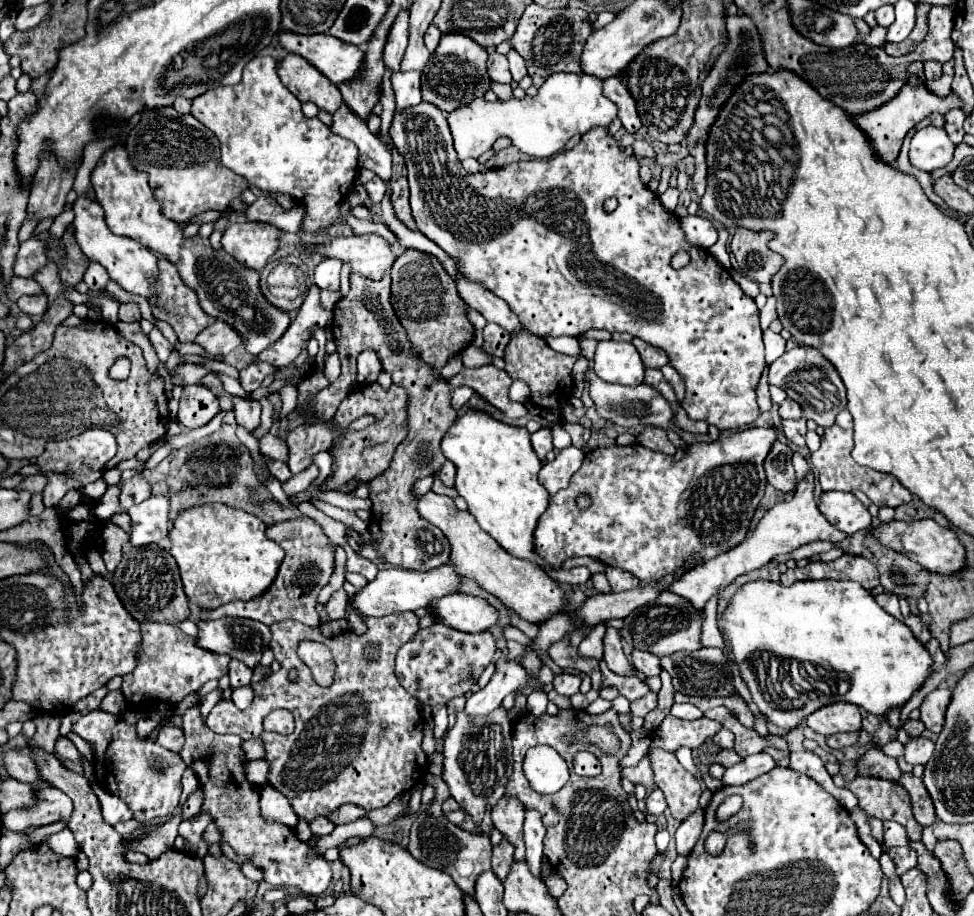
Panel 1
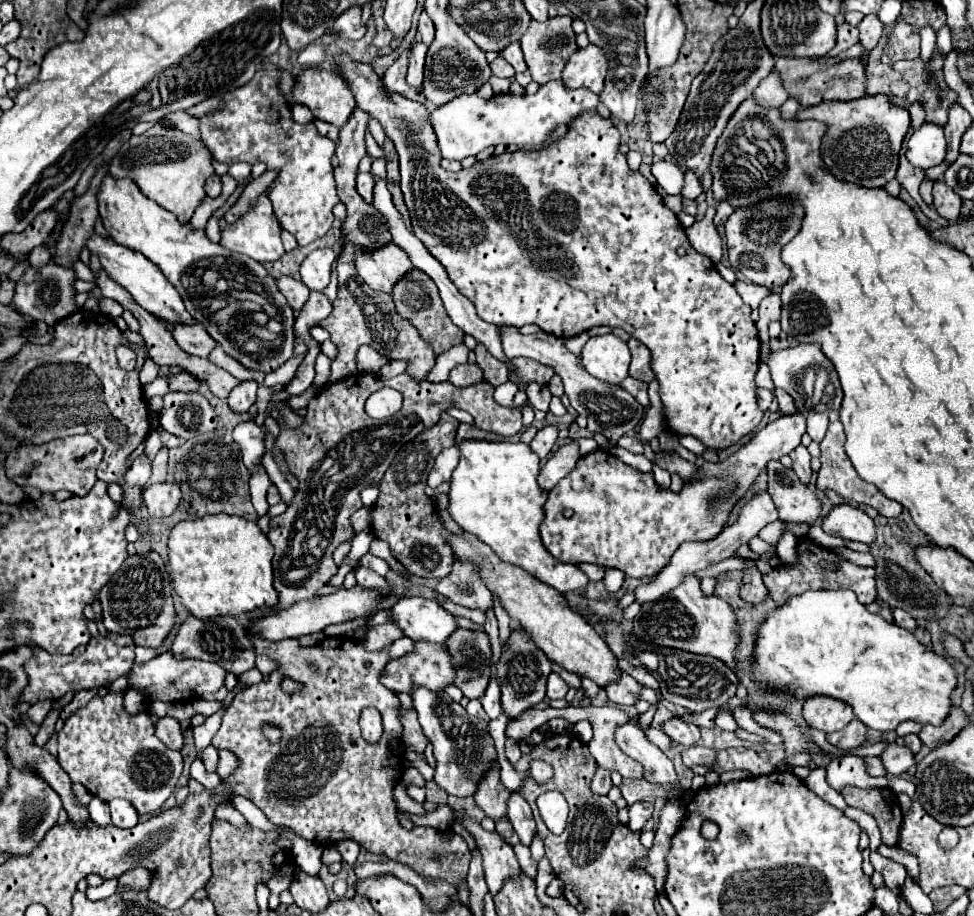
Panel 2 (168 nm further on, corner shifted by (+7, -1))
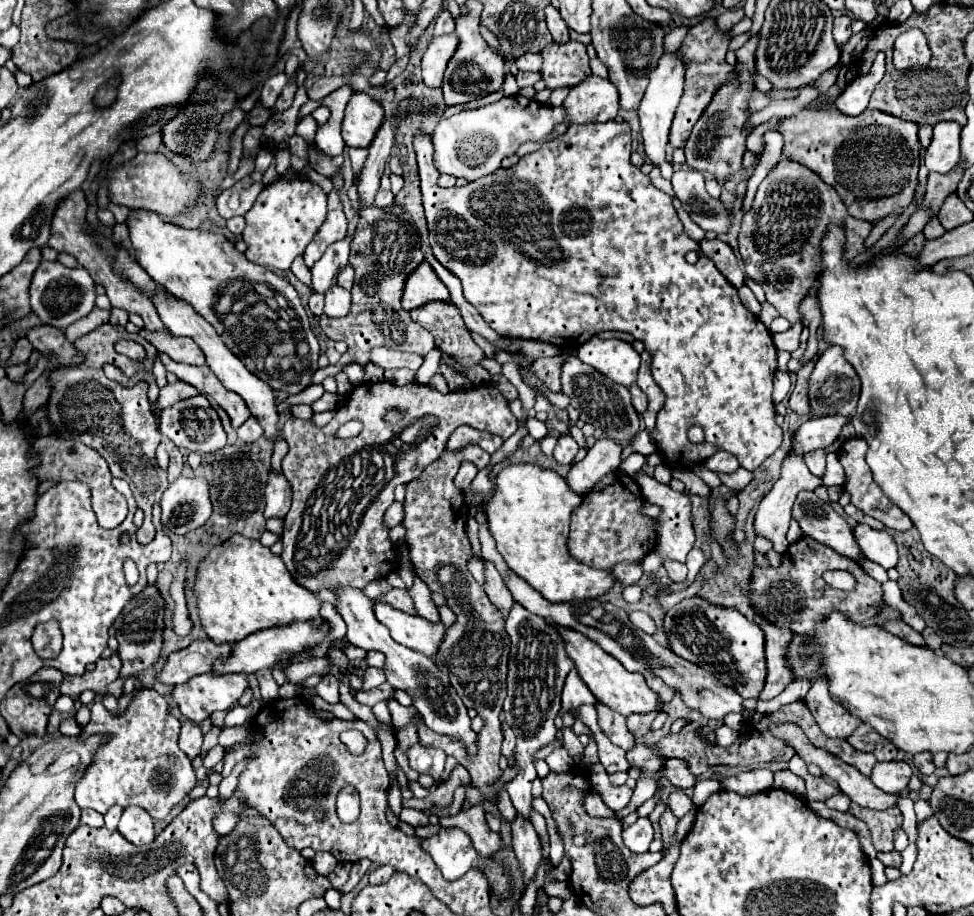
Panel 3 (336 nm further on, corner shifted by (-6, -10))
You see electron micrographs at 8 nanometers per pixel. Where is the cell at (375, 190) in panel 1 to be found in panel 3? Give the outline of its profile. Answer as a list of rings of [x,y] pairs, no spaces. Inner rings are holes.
[[[383,174],[381,186],[379,186],[379,194],[377,194],[377,198],[375,198],[375,206],[381,208],[381,210],[389,210],[391,204],[393,204],[393,198],[395,198],[395,196],[393,196],[391,190],[389,190],[389,174]]]

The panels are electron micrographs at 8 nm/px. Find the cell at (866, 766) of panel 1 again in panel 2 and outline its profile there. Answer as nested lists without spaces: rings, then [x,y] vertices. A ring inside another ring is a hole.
[[[888,777],[888,787],[896,793],[906,793],[906,795],[914,795],[914,783],[902,777]]]

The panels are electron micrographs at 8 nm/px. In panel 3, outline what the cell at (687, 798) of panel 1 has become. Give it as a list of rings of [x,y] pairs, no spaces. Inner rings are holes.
[[[597,702],[595,704],[597,708],[597,722],[599,722],[599,728],[601,732],[619,748],[623,750],[631,750],[635,746],[635,738],[633,734],[627,730],[625,726],[625,718],[617,712],[613,712],[609,706]]]

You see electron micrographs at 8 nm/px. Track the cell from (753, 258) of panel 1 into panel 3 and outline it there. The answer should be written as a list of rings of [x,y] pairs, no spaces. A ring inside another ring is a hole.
[[[781,158],[779,164],[759,184],[751,210],[745,212],[739,232],[739,252],[745,264],[745,272],[757,284],[763,286],[767,302],[791,324],[801,322],[799,304],[817,282],[821,266],[821,240],[831,224],[839,224],[845,230],[845,258],[853,260],[865,250],[863,242],[871,232],[867,222],[851,218],[843,200],[809,168]]]

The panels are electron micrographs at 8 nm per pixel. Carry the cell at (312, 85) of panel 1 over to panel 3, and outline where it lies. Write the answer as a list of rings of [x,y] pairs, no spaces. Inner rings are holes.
[[[355,92],[347,104],[343,120],[343,138],[347,146],[369,148],[385,120],[383,106],[363,92]]]

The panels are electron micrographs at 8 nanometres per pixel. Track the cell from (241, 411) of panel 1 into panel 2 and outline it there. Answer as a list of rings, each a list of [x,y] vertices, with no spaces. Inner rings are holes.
[[[242,421],[234,427],[234,441],[240,445],[242,451],[242,461],[248,469],[252,465],[260,463],[264,455],[264,443],[262,443],[262,431],[254,421]]]

